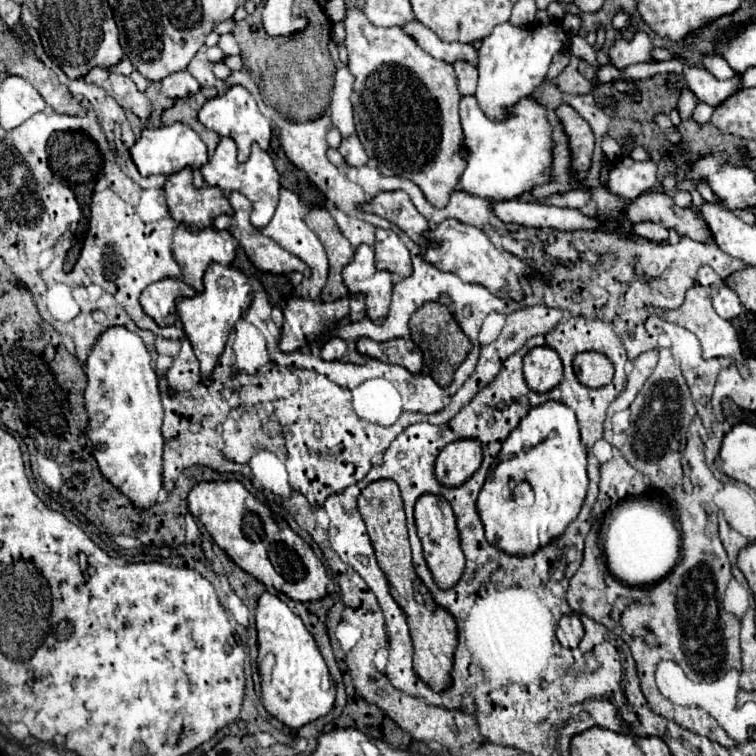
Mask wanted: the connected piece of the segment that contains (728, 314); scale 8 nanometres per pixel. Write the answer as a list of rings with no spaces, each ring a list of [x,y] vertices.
[[[725,284],[719,288],[719,294],[713,298],[713,308],[725,320],[737,318],[741,314],[741,310],[743,310],[737,294],[729,286],[725,286]]]

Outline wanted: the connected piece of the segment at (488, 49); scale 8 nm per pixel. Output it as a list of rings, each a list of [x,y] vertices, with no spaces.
[[[509,22],[497,24],[493,32],[483,38],[479,48],[479,82],[475,98],[479,100],[479,106],[485,110],[485,114],[491,118],[501,118],[505,116],[503,110],[507,106],[513,106],[519,98],[529,96],[531,90],[545,80],[551,58],[561,52],[567,42],[569,36],[561,22],[551,22],[547,26],[535,24],[529,30],[517,28]]]

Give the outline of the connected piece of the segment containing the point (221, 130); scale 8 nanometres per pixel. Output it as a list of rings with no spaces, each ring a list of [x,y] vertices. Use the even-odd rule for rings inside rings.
[[[231,86],[223,96],[215,96],[207,100],[199,110],[199,120],[219,136],[233,138],[237,144],[239,160],[247,160],[253,142],[259,142],[259,146],[267,150],[271,140],[271,122],[259,112],[255,98],[243,86]]]

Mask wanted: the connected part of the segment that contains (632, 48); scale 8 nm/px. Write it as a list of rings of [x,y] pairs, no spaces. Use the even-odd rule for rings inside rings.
[[[635,32],[631,40],[619,38],[615,46],[609,50],[611,64],[617,68],[627,68],[637,62],[657,62],[651,54],[653,42],[645,32]]]

